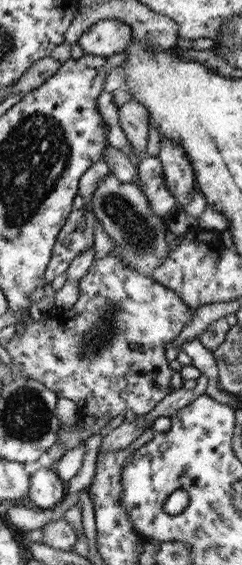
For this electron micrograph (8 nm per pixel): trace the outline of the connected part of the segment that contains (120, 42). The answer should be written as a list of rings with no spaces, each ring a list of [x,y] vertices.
[[[106,18],[93,23],[77,40],[85,55],[107,57],[121,52],[132,38],[132,28],[121,19]]]

